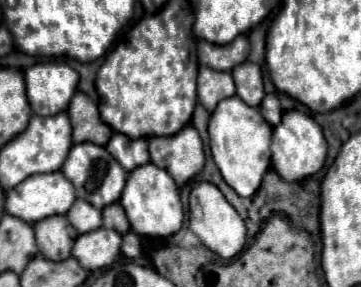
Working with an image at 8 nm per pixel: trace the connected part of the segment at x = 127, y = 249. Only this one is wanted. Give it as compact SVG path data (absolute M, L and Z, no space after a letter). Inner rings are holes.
M129 230L127 234L123 234L123 246L121 246L121 252L127 256L127 258L135 258L141 254L141 240L139 236Z

